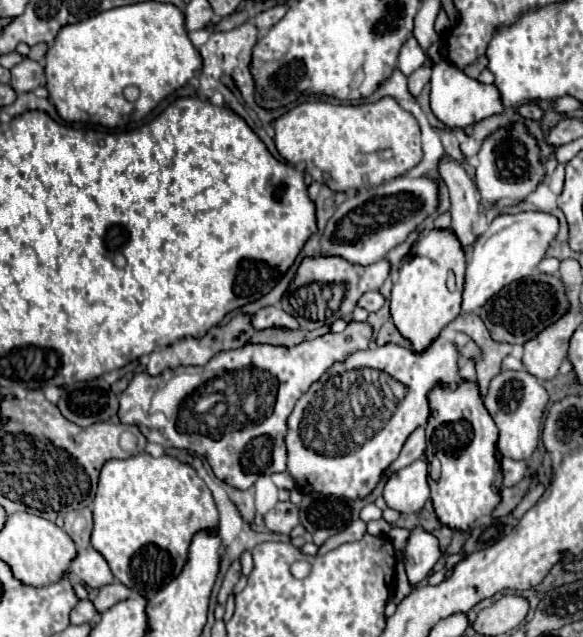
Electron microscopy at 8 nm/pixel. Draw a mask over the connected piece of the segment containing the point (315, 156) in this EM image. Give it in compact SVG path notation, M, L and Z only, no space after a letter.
M381 97L375 103L361 103L361 105L333 105L327 101L307 101L291 111L283 113L279 119L273 121L275 129L275 145L281 157L289 163L305 163L313 181L323 181L333 191L345 191L351 187L361 187L367 183L365 189L381 185L393 177L399 177L419 165L423 159L421 151L421 131L417 119L401 109L401 105L393 97Z

